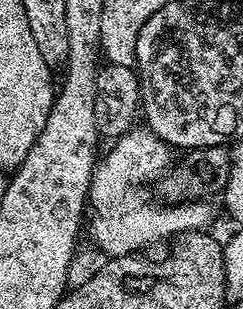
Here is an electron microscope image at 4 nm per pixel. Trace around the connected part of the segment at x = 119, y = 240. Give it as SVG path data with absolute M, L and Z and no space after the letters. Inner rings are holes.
M131 128L127 134L122 135L113 143L110 151L103 153L99 157L90 181L90 197L88 199L88 230L90 226L90 238L106 253L110 258L119 258L125 254L137 254L145 251L145 246L150 246L153 242L162 242L165 238L173 239L180 234L188 234L192 230L201 230L207 226L214 218L214 210L209 205L209 201L183 202L181 204L161 204L157 206L154 202L146 199L146 194L142 190L137 190L130 182L150 182L161 179L162 175L170 169L172 165L171 147L156 137L148 128Z

